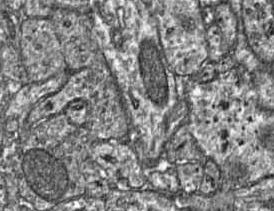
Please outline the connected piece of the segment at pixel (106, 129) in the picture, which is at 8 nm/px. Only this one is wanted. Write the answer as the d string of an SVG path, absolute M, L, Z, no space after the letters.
M97 61L91 66L70 72L66 83L54 94L43 98L31 108L24 130L30 130L39 122L51 116L64 112L69 103L74 100L83 100L88 107L87 119L83 126L88 130L92 139L96 141L126 141L130 128L129 119L124 108L124 104L106 62Z

